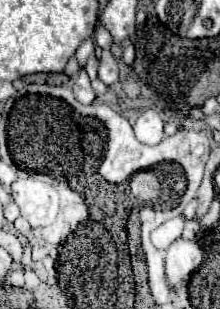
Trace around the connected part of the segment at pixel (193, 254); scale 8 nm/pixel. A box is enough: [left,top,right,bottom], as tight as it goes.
[166,238,204,288]

